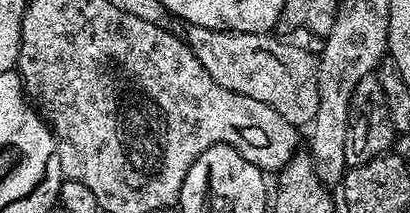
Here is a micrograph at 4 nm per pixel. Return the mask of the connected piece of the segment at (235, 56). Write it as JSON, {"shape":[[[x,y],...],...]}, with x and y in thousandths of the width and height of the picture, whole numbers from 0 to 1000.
{"shape":[[[461,113],[451,131],[454,207],[468,230],[478,286],[498,305],[498,329],[527,399],[546,418],[566,418],[566,437],[595,437],[595,455],[615,455],[624,474],[644,474],[654,512],[673,512],[693,568],[729,606],[763,582],[771,512],[780,493],[776,432],[776,277],[756,239],[724,221],[717,202],[695,202],[676,183],[668,155],[595,155],[593,146],[539,146],[498,117]]]}

